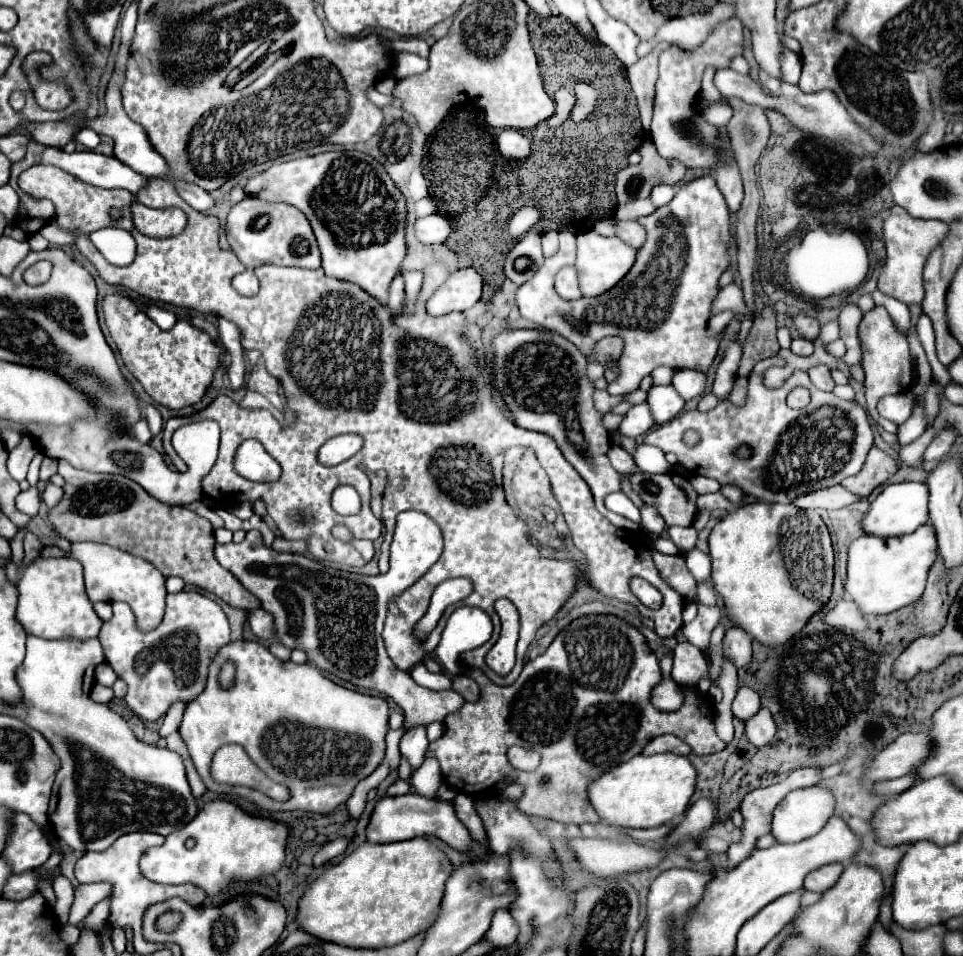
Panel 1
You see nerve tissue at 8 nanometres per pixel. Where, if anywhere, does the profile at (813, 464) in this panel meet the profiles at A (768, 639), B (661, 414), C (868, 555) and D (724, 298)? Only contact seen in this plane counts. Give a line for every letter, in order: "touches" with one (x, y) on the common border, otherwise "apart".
A: touches (774, 502)
B: touches (670, 420)
C: apart
D: apart

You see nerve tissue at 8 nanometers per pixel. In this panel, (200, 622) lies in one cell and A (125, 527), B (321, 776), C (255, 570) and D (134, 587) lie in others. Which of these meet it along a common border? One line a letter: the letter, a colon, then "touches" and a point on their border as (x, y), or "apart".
A: touches (199, 589)
B: touches (207, 672)
C: apart
D: touches (135, 615)

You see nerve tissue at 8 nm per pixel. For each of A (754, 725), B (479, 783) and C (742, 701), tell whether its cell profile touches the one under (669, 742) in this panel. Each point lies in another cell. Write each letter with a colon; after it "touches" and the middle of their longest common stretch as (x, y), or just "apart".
A: apart
B: touches (671, 734)
C: apart

